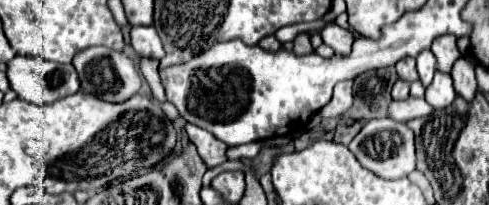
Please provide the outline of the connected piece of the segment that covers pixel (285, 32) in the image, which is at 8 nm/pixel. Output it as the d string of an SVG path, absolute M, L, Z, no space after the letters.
M315 20L307 23L285 26L277 30L274 35L279 40L279 42L281 42L281 44L284 44L286 42L293 41L294 38L301 32L310 31L310 33L312 33L321 29L323 26L325 26L325 24L326 23L323 20Z

